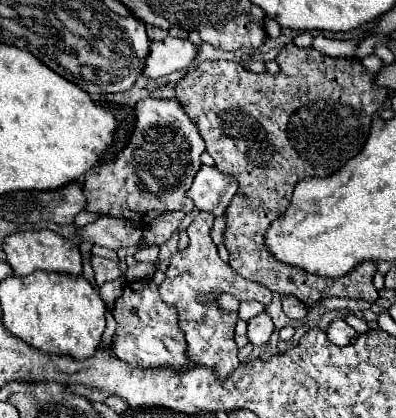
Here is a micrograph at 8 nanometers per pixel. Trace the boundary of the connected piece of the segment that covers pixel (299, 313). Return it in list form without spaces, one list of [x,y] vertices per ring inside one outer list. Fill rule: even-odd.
[[[283,297],[283,311],[289,319],[303,319],[307,315],[307,307],[295,297]]]

